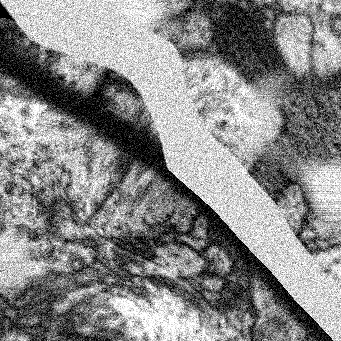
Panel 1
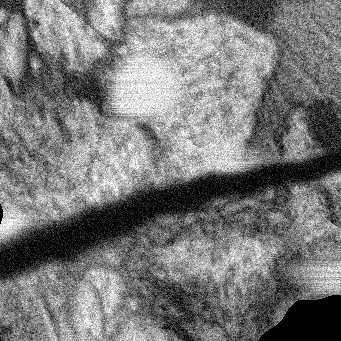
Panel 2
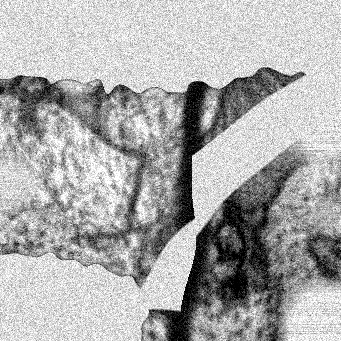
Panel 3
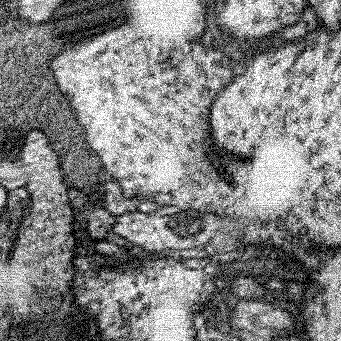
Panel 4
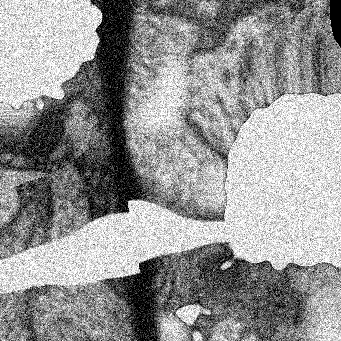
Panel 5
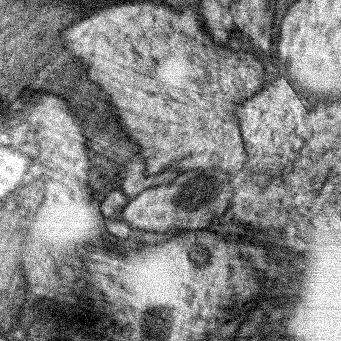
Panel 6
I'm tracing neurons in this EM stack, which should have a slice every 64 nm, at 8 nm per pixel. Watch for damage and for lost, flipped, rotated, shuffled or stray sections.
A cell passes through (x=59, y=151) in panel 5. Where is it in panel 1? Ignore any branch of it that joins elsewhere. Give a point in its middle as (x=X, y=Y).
(x=313, y=230)

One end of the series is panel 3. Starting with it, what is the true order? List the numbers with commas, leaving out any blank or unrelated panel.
3, 6, 1, 4, 2, 5

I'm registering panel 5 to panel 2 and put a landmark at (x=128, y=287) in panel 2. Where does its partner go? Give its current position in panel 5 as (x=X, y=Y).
(x=210, y=340)

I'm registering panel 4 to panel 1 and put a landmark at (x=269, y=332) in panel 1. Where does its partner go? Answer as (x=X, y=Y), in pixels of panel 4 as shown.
(x=47, y=298)

